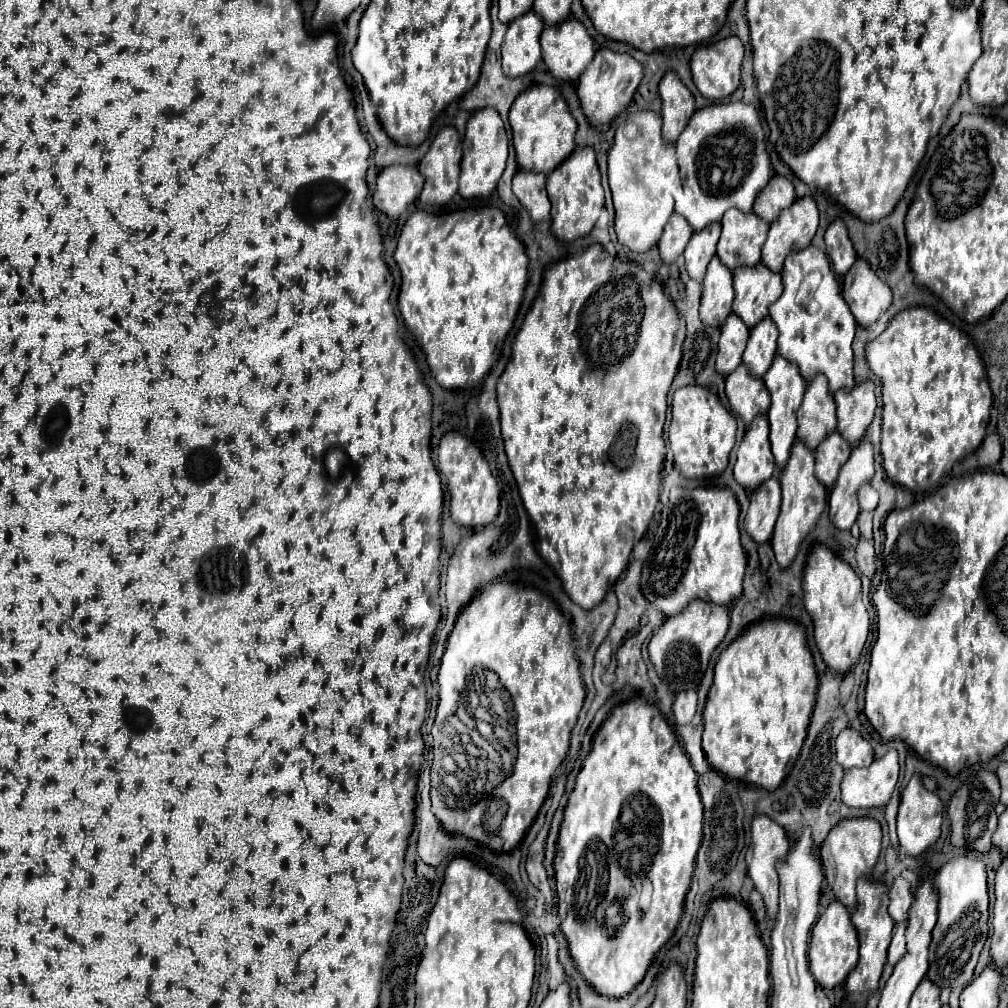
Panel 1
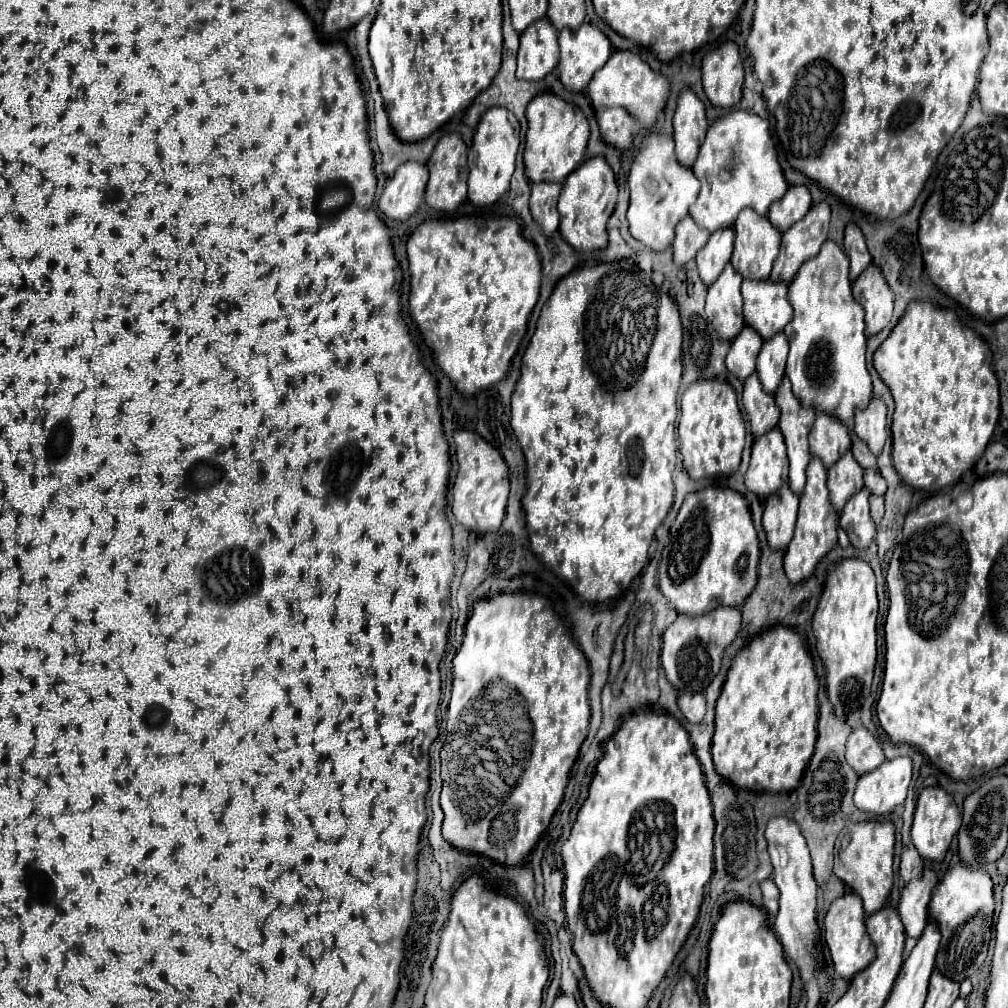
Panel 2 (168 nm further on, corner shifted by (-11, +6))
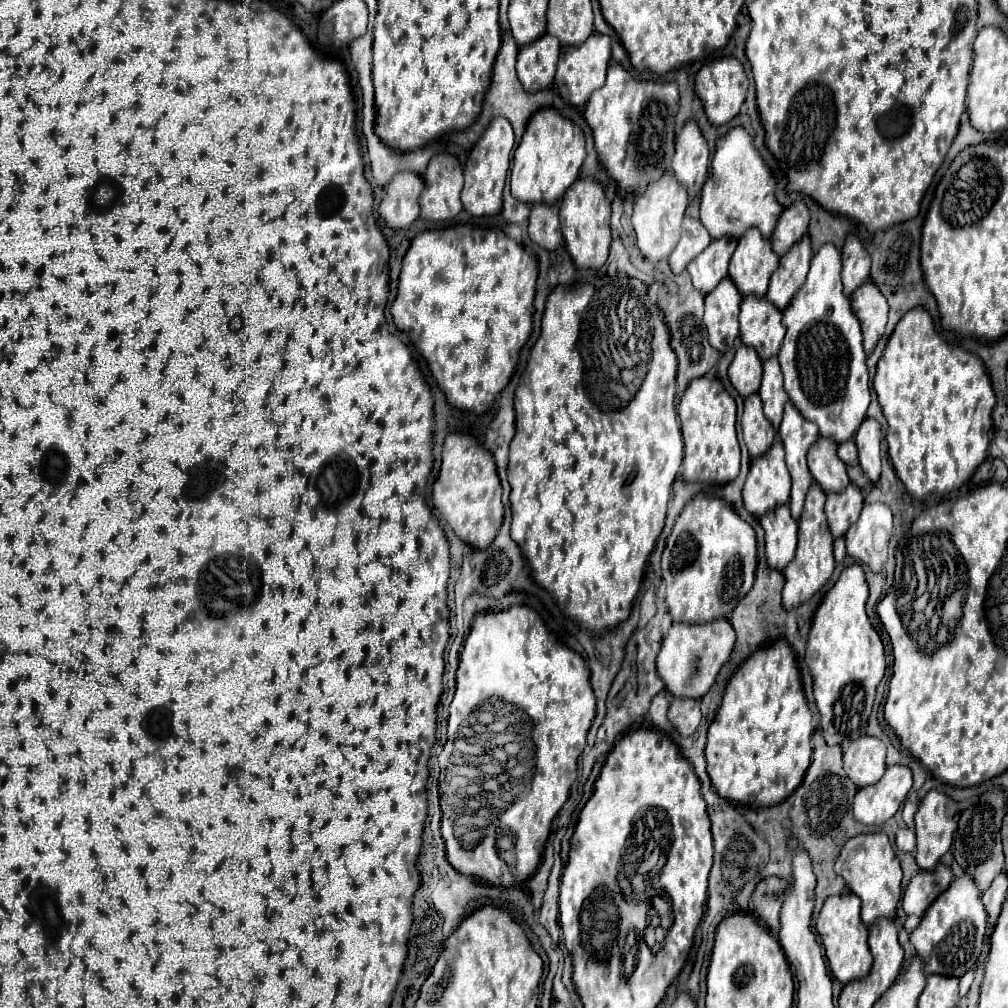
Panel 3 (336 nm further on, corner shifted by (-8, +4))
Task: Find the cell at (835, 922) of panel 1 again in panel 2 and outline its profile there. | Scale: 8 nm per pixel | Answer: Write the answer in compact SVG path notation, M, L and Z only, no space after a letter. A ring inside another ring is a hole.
M848 892L842 898L832 902L824 918L824 942L830 948L836 974L844 980L852 980L854 974L864 970L874 960L874 944L864 926L862 900L854 892Z

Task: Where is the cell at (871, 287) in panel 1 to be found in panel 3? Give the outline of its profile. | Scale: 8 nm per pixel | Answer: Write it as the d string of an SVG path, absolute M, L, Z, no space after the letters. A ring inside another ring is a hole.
M869 280L867 284L861 284L851 294L851 306L861 322L863 346L865 346L865 354L869 356L885 332L887 312L889 312L887 300L879 292L879 288L875 288L875 284Z

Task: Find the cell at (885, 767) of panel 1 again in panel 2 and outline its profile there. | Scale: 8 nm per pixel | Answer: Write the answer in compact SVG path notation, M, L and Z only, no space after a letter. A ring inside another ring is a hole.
M908 756L886 760L876 770L866 772L858 778L854 804L864 812L888 814L896 806L904 804L910 780L912 760Z

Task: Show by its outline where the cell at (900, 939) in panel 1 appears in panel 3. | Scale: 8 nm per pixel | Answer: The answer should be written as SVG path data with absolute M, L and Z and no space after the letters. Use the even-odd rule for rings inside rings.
M939 864L931 872L917 870L911 878L909 888L903 894L903 910L907 914L921 916L931 906L931 902L949 888L951 880L953 880L953 870L951 866L945 864Z

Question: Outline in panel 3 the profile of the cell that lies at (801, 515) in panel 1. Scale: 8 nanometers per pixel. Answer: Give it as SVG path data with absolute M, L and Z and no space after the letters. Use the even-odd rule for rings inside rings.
M813 484L807 500L805 500L805 510L799 520L799 544L797 544L797 554L789 562L789 566L783 570L785 576L785 588L783 588L783 608L797 608L799 604L807 602L813 594L817 594L825 582L831 578L835 560L833 560L833 536L829 532L829 524L823 512L825 506L825 492Z

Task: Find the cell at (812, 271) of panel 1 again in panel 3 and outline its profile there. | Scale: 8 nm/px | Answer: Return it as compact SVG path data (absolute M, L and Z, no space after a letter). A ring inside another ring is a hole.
M823 244L817 254L811 258L811 270L807 274L807 280L799 294L793 298L793 302L787 306L783 312L783 324L787 328L781 352L779 352L779 364L781 372L785 376L785 390L799 408L807 420L815 422L821 430L821 436L831 438L835 442L845 442L849 440L859 424L865 418L867 406L869 406L869 372L865 366L865 352L863 352L863 338L861 338L861 328L859 320L855 318L851 310L851 302L847 296L843 296L843 284L841 279L842 258L841 252L833 244Z

